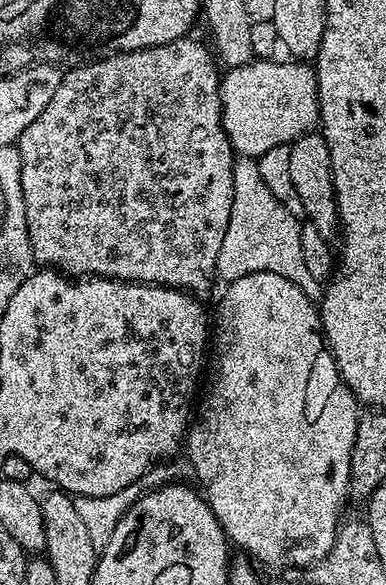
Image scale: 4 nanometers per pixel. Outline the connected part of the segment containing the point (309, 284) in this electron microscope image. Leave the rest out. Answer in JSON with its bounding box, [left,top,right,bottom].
[216,157,322,300]

